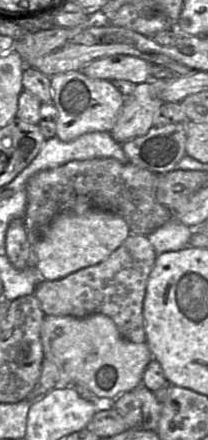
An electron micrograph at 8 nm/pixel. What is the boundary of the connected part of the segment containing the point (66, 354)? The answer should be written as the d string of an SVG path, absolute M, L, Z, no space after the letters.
M103 314L78 318L45 315L41 325L44 358L58 368L60 385L87 385L97 400L108 404L142 384L144 371L153 355L146 343L132 343L119 332L114 321Z

